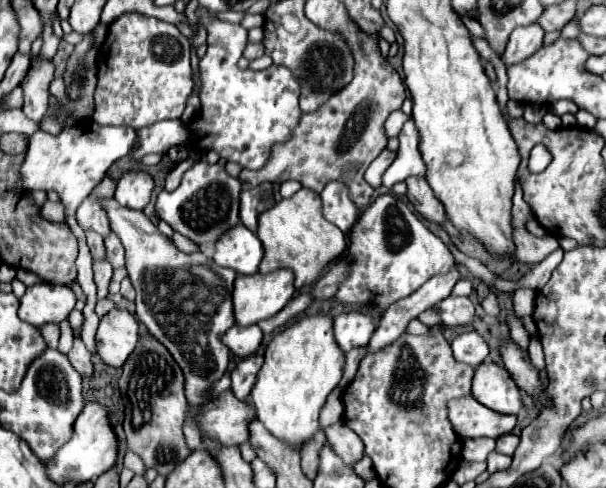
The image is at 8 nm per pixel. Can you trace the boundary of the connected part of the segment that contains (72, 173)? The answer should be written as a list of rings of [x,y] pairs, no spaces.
[[[80,122],[72,128],[62,128],[58,136],[52,136],[48,132],[34,132],[30,138],[30,146],[24,158],[24,164],[20,168],[20,178],[16,182],[16,190],[54,190],[60,194],[68,224],[76,238],[84,236],[80,226],[76,224],[74,212],[82,204],[82,200],[104,180],[108,168],[118,160],[130,154],[134,148],[134,130],[128,126],[98,126],[96,122]]]

